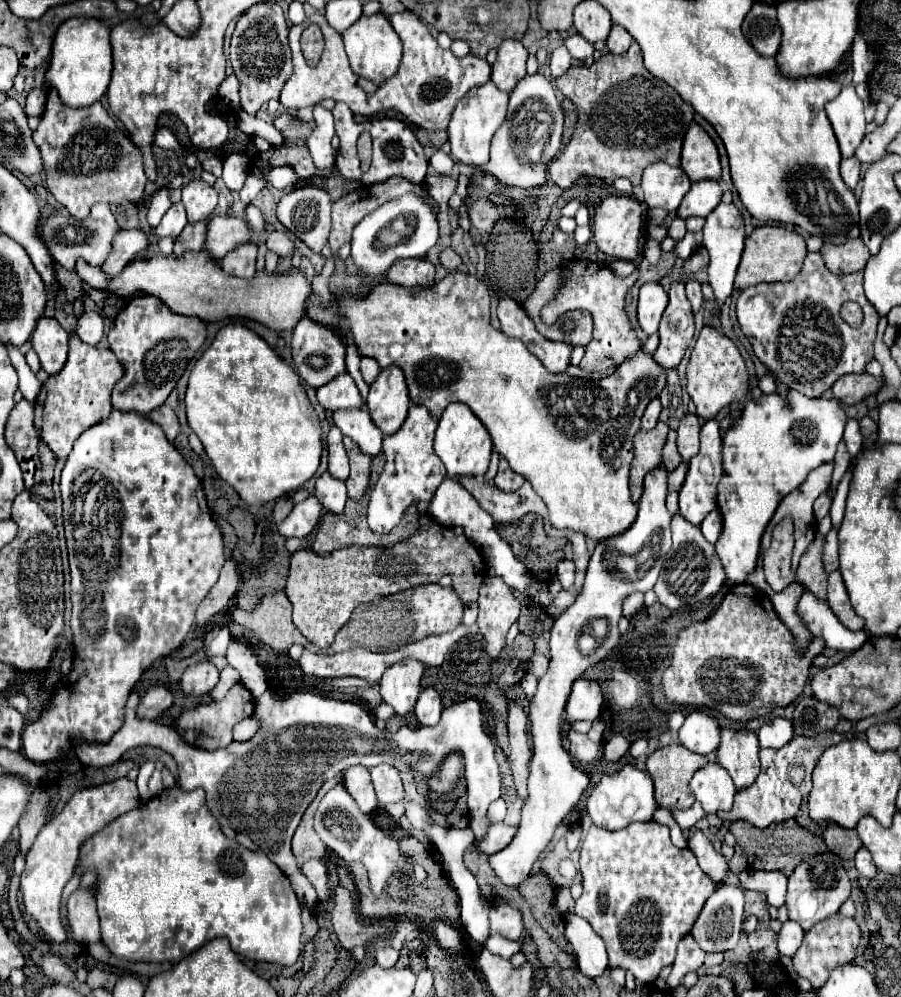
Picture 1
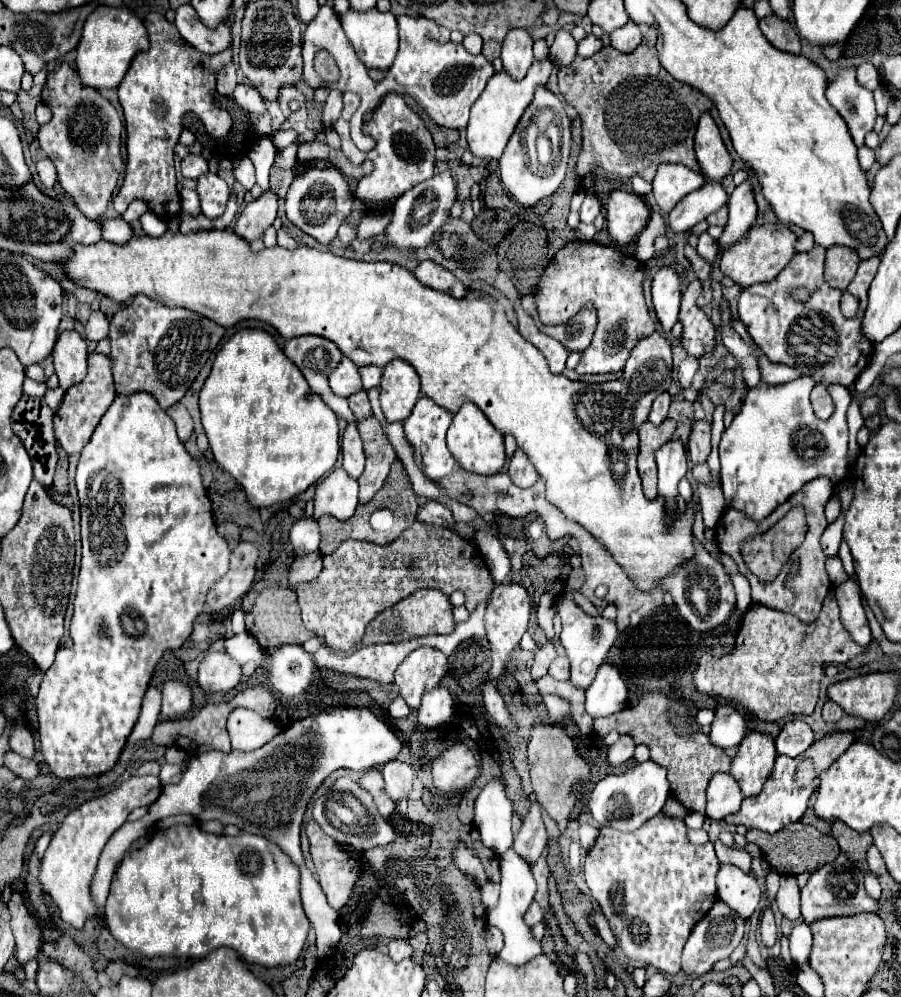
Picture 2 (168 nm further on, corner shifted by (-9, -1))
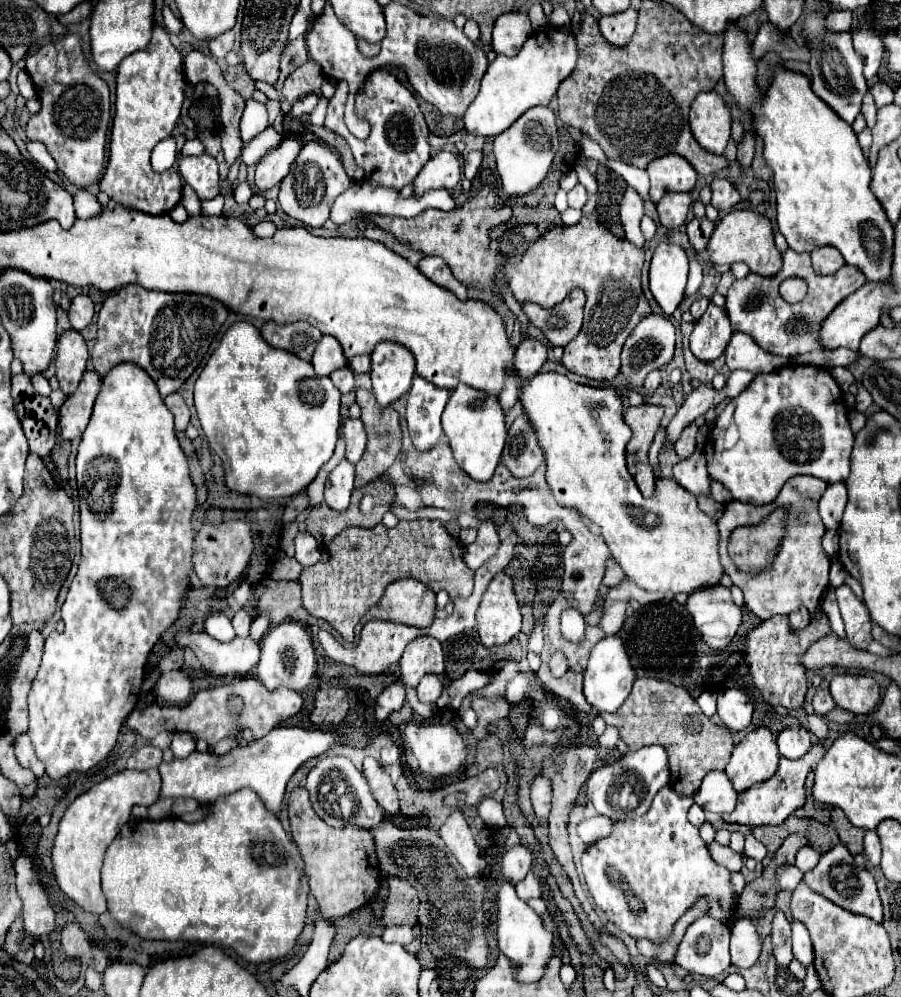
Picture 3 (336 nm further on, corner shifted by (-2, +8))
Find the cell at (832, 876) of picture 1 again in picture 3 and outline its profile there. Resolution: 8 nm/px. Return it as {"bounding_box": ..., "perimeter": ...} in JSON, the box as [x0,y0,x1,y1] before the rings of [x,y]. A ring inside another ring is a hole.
{"bounding_box":[804,843,882,923],"perimeter":[[[838,843],[832,851],[824,853],[820,857],[818,865],[812,871],[804,873],[804,883],[812,891],[824,895],[832,903],[836,903],[836,905],[840,905],[840,907],[844,907],[844,909],[848,909],[852,913],[868,915],[870,919],[874,919],[878,923],[882,921],[882,903],[880,903],[880,897],[878,897],[878,891],[876,891],[874,877],[868,871],[856,867],[854,857],[848,853],[848,849],[842,843]]]}

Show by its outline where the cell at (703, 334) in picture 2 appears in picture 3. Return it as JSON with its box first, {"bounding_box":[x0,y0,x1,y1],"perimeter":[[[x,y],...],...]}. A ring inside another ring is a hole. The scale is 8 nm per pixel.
{"bounding_box":[690,303,732,363],"perimeter":[[[710,303],[706,313],[694,323],[694,331],[690,335],[690,349],[696,359],[710,363],[724,353],[730,335],[732,327],[726,311]]]}

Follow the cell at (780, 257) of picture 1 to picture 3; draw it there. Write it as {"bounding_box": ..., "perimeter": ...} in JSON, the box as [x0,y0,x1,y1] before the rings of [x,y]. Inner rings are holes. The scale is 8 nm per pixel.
{"bounding_box":[708,209,782,277],"perimeter":[[[744,209],[744,211],[730,211],[724,215],[708,243],[708,255],[714,265],[732,265],[732,263],[746,263],[752,273],[772,277],[780,271],[782,255],[774,243],[774,229],[766,215],[760,215],[756,211]]]}

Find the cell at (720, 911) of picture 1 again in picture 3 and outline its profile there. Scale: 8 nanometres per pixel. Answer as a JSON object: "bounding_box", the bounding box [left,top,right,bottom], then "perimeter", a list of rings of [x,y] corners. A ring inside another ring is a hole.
{"bounding_box":[672,915,730,977],"perimeter":[[[710,915],[696,919],[694,923],[688,925],[682,941],[676,947],[672,965],[674,967],[682,967],[688,973],[696,973],[696,975],[708,975],[708,977],[716,977],[720,973],[726,971],[726,967],[730,965],[730,953],[728,953],[728,941],[730,941],[730,927],[726,923],[720,923],[720,919],[712,919]]]}

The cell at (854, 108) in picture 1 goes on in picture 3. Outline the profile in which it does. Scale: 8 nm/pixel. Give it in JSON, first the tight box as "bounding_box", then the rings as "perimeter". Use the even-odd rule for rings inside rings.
{"bounding_box":[804,11,868,125],"perimeter":[[[816,11],[816,13],[808,15],[808,19],[804,23],[804,37],[806,37],[806,43],[812,47],[812,57],[810,57],[812,89],[846,123],[852,125],[856,115],[860,113],[862,99],[868,93],[868,83],[866,83],[864,75],[862,75],[862,59],[856,55],[856,51],[852,47],[852,35],[850,33],[826,35],[824,19],[826,19],[826,15]]]}

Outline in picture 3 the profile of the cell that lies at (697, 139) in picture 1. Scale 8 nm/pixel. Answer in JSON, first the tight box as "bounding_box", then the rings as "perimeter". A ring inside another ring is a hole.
{"bounding_box":[690,91,730,155],"perimeter":[[[714,91],[700,93],[690,107],[690,129],[694,139],[710,153],[722,155],[730,139],[730,111]]]}

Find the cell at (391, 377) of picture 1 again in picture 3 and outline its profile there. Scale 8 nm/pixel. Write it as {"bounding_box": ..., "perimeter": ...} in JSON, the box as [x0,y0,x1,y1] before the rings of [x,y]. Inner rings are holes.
{"bounding_box":[372,343,414,407],"perimeter":[[[378,343],[372,357],[372,391],[378,405],[390,407],[410,391],[414,379],[414,357],[398,343]]]}

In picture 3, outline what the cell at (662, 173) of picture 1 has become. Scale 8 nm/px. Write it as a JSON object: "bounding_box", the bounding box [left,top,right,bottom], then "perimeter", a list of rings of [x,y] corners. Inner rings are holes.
{"bounding_box":[648,155,696,203],"perimeter":[[[662,155],[648,163],[650,175],[650,199],[658,203],[666,193],[692,191],[696,183],[694,167],[680,155]]]}

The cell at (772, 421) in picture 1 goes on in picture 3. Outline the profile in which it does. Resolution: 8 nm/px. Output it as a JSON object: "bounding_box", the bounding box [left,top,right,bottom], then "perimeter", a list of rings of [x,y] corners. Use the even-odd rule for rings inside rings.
{"bounding_box":[704,365,854,505],"perimeter":[[[788,365],[780,371],[758,373],[738,397],[730,399],[730,403],[718,415],[716,425],[710,429],[704,449],[710,477],[724,483],[736,501],[754,505],[772,503],[778,497],[782,485],[796,475],[820,477],[826,483],[846,481],[850,473],[854,433],[850,431],[848,409],[842,395],[842,389],[826,369]]]}

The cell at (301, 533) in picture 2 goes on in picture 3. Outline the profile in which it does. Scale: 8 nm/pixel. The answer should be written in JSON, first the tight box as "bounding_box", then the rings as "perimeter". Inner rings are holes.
{"bounding_box":[294,531,320,567],"perimeter":[[[300,531],[294,539],[294,545],[296,545],[296,559],[300,565],[308,567],[320,559],[320,545],[308,531]]]}

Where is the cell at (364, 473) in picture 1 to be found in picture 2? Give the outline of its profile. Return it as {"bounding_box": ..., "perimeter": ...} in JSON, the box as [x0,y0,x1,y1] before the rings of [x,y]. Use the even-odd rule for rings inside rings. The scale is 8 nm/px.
{"bounding_box":[357,416,397,504],"perimeter":[[[375,416],[359,420],[357,428],[361,432],[365,456],[367,456],[365,472],[357,480],[359,488],[361,488],[359,490],[359,502],[367,504],[385,484],[389,470],[391,470],[391,464],[395,462],[397,454],[395,454],[393,446],[389,444],[381,422]]]}

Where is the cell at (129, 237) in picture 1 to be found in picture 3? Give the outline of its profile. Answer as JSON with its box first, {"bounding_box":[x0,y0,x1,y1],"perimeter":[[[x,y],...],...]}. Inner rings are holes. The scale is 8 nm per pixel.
{"bounding_box":[74,189,104,219],"perimeter":[[[84,189],[74,191],[74,207],[76,207],[78,219],[90,219],[94,215],[102,215],[102,211],[104,211],[104,207],[98,203],[98,199]]]}

